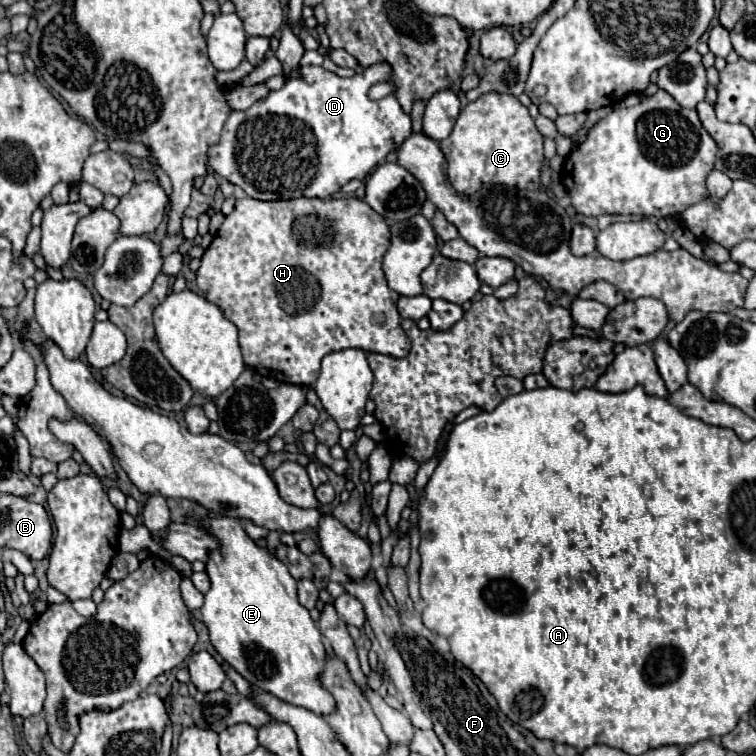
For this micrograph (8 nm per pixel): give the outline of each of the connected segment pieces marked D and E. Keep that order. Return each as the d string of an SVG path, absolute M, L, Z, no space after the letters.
M376 63L366 67L354 77L338 77L324 67L300 65L298 77L286 79L278 91L268 91L268 95L256 101L246 111L232 111L222 129L218 145L208 149L208 165L232 185L246 191L248 197L260 201L276 199L296 199L296 197L318 197L330 199L348 181L364 181L372 169L386 159L388 153L396 151L400 143L410 137L410 117L402 111L394 95L386 95L380 101L368 99L368 89L376 83L392 79L392 69L386 63Z
M206 519L202 525L208 533L220 539L222 547L210 553L206 563L206 573L212 581L210 591L204 595L202 623L208 627L210 643L242 677L246 677L254 687L276 695L278 699L310 709L316 715L330 715L336 711L336 701L328 689L322 687L322 669L326 665L326 647L322 635L316 629L306 607L298 603L296 579L288 573L286 565L270 555L264 547L258 547L242 529L238 519Z

